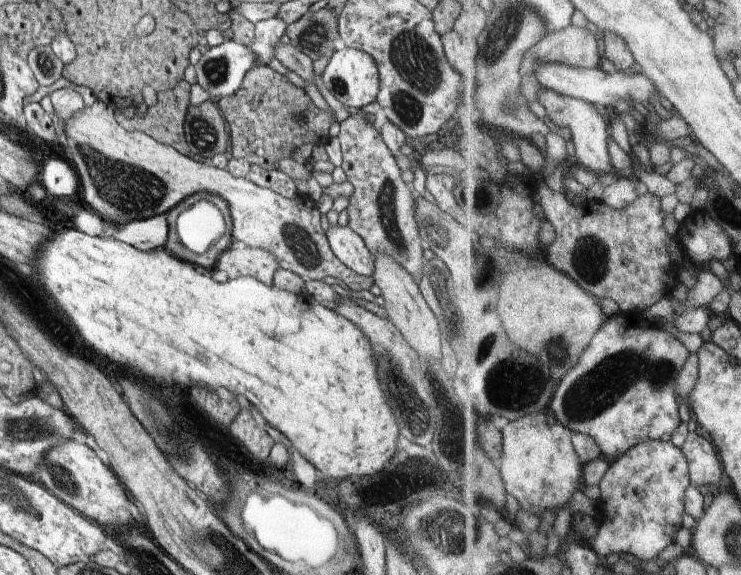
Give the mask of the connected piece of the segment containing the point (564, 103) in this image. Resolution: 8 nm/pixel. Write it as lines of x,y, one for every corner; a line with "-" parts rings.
554,89
541,91
539,100
547,109
549,120
555,127
564,128
564,130
569,131
571,140
575,142
575,154
582,164
582,167
595,171
596,173
607,173
607,181
617,179
612,174
616,170
614,160
612,160
612,152
610,152
610,142
613,139
612,124
600,114
598,106
588,100
574,98

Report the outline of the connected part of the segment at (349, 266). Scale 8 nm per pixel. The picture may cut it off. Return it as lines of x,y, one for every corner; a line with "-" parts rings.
330,226
327,230
327,239
341,266
349,272
354,271
360,276
374,274
373,254
366,248
363,238
360,238
350,226

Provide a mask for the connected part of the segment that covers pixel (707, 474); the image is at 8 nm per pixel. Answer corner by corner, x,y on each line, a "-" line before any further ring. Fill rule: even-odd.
690,432
684,450
692,462
692,474
697,485
720,482
724,476
725,466
720,449
714,441
706,440
698,432

